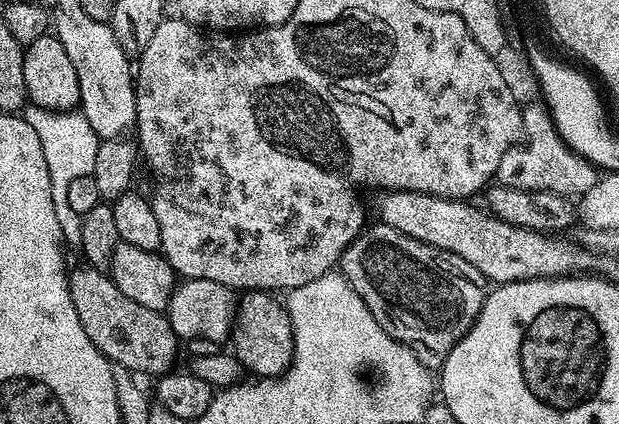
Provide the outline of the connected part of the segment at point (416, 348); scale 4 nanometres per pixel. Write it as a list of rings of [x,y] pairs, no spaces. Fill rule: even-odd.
[[[381,224],[367,225],[352,240],[352,244],[348,244],[342,254],[340,273],[368,306],[368,311],[372,312],[384,332],[407,346],[416,360],[420,360],[420,364],[432,372],[444,365],[452,348],[456,348],[456,344],[470,331],[488,293],[487,287],[482,287],[482,273],[472,268],[468,260],[432,244],[424,244],[412,236],[404,236],[404,232],[396,232],[396,228]]]

